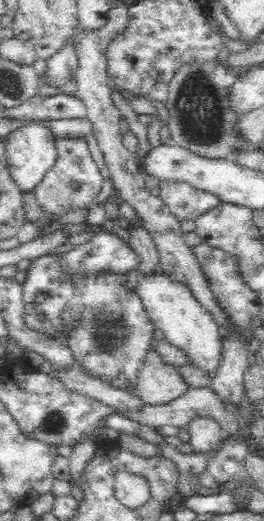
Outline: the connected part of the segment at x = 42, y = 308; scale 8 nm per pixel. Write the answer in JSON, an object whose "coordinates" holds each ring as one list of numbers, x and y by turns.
{"coordinates":[[49,253,30,263,28,271,23,291,25,324,34,331,45,325,54,335,68,321,80,320,83,326,77,332,63,331,67,334,76,365,90,369,114,386,136,385,136,371,142,365,150,341,153,341,154,327,140,296,125,288,124,275,106,274,81,280,62,280,56,255]]}

